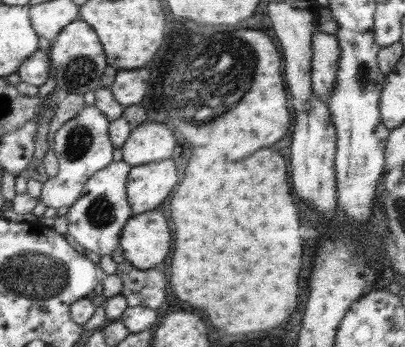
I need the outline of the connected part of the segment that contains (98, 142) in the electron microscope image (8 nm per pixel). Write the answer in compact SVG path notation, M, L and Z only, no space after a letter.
M86 105L84 110L62 124L60 129L53 136L53 148L57 156L59 171L54 177L49 177L43 184L39 200L52 208L71 207L81 190L84 183L99 170L108 166L112 160L114 145L109 137L109 121L106 116L94 105Z

